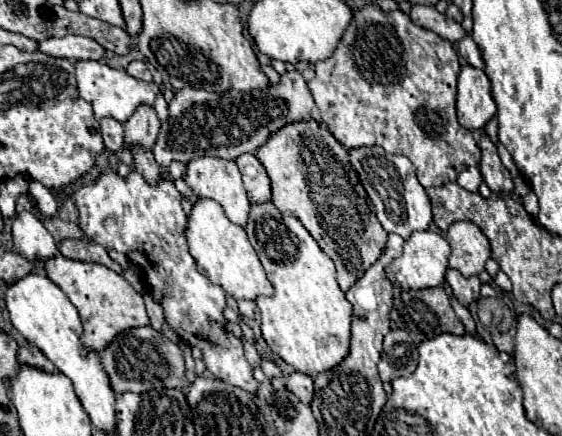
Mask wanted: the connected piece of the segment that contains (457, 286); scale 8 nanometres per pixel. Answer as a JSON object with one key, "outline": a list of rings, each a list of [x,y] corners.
{"outline":[[[449,268],[445,280],[451,284],[453,294],[457,296],[457,300],[459,300],[461,304],[469,306],[473,300],[479,298],[479,288],[481,288],[481,280],[479,280],[479,276],[471,276],[471,278],[467,278],[467,276],[459,274],[459,270]]]}

